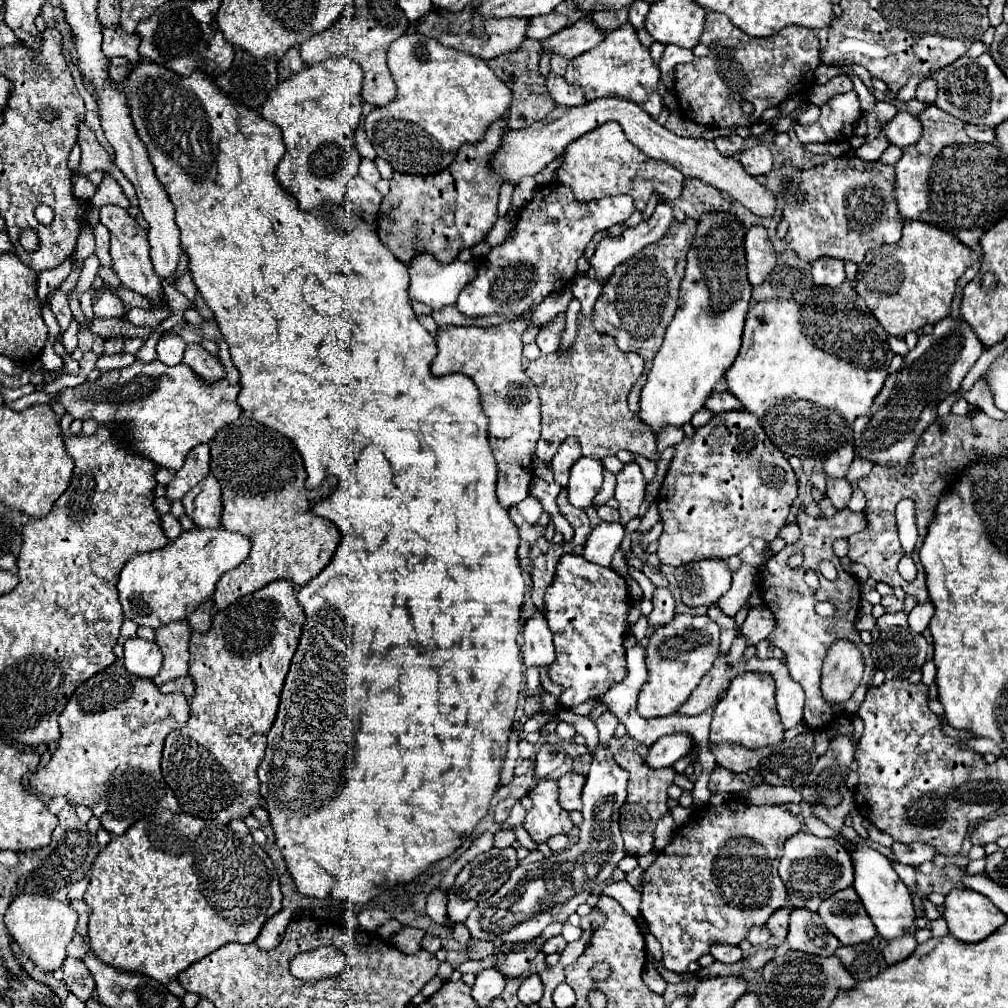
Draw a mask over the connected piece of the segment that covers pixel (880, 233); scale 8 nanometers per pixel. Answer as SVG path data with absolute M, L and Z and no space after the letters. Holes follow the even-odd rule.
M848 155L836 157L808 171L786 163L784 171L790 183L790 195L786 197L784 207L784 219L790 229L784 241L800 259L812 263L820 257L834 257L860 263L870 249L900 241L904 217L900 217L896 197L892 197L892 185L896 183L894 165L886 165L882 161L868 163ZM796 187L806 195L804 205L798 205L794 199Z

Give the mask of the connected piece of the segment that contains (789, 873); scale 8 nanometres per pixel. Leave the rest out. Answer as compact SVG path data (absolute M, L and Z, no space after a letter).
M800 831L792 835L784 843L784 855L780 859L780 877L786 885L790 903L796 907L806 907L818 911L818 905L828 899L830 895L846 889L854 881L852 861L846 853L844 845L840 845L836 839L820 839L806 831Z

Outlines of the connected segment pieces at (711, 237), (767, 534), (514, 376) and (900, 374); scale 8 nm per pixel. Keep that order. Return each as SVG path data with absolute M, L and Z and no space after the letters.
M724 211L704 213L698 221L692 247L688 251L686 275L680 287L680 301L672 323L666 329L662 349L656 353L652 369L640 397L640 419L658 433L664 425L682 427L712 393L718 379L734 363L750 309L752 285L746 277L746 231L742 221Z
M728 411L728 413L718 413L714 415L706 425L698 427L694 431L692 437L684 437L678 445L676 445L676 453L674 453L674 459L670 463L670 469L664 477L664 483L660 487L660 493L658 493L658 511L660 511L660 517L662 517L662 523L664 523L664 533L660 535L658 539L658 559L660 563L664 565L672 565L672 567L678 567L682 563L690 563L690 561L696 561L696 559L704 559L704 557L716 557L716 559L728 559L732 555L738 555L746 545L752 543L752 539L756 537L762 537L766 543L770 543L772 539L776 539L778 531L786 525L786 519L788 519L788 513L790 513L790 507L794 503L798 495L798 481L796 481L796 475L788 463L788 459L784 457L784 453L780 453L780 449L776 449L776 445L772 445L772 441L768 441L768 435L764 433L760 421L756 421L756 417L752 417L752 413L748 411Z
M512 321L512 323L500 323L496 327L440 327L436 335L438 343L438 355L432 361L430 371L438 377L448 373L464 373L470 377L478 391L484 415L488 417L488 443L494 453L496 465L498 465L498 485L496 495L502 507L512 507L528 497L528 487L532 479L532 453L536 449L536 441L540 437L540 399L538 389L534 383L526 377L522 371L522 333L528 325L524 321Z
M946 317L934 325L930 335L920 335L918 345L904 355L902 367L888 377L884 389L878 393L872 409L854 421L856 455L880 465L910 463L920 433L938 417L936 407L960 389L962 379L982 355L984 345L974 329L960 317Z

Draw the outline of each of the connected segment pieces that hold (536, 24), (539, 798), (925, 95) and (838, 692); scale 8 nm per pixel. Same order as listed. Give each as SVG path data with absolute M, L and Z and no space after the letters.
M548 13L548 15L540 15L540 17L530 17L530 25L528 25L528 33L526 35L530 39L544 41L550 35L558 33L560 29L564 29L568 25L570 25L570 21L562 13Z
M544 779L532 789L530 799L534 801L532 811L524 819L524 829L536 843L548 841L552 835L568 833L574 823L558 805L558 785L552 779Z
M930 77L930 79L924 79L920 85L918 85L918 89L916 89L916 99L920 101L920 103L924 103L924 105L932 105L934 101L936 101L936 91L938 91L938 87L936 87L936 81Z
M836 641L824 659L822 693L828 703L844 703L852 697L864 673L862 653L850 641Z

